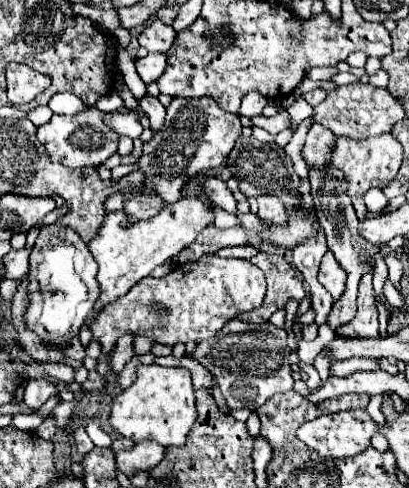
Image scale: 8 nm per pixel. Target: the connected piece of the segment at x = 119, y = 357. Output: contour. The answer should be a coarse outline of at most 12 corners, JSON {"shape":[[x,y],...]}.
{"shape":[[131,334],[119,338],[109,366],[119,374],[125,362],[133,358]]}

